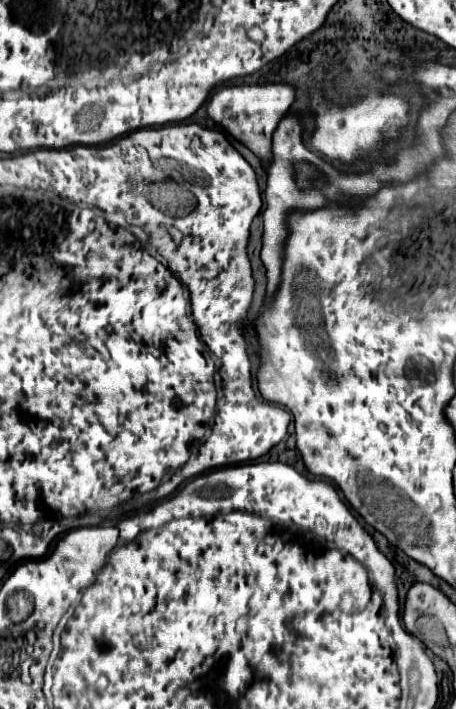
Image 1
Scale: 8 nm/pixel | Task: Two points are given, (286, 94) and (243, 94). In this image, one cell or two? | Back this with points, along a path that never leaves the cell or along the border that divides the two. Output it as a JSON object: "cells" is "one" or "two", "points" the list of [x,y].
{"cells":"one","points":[[280,104],[247,100]]}

